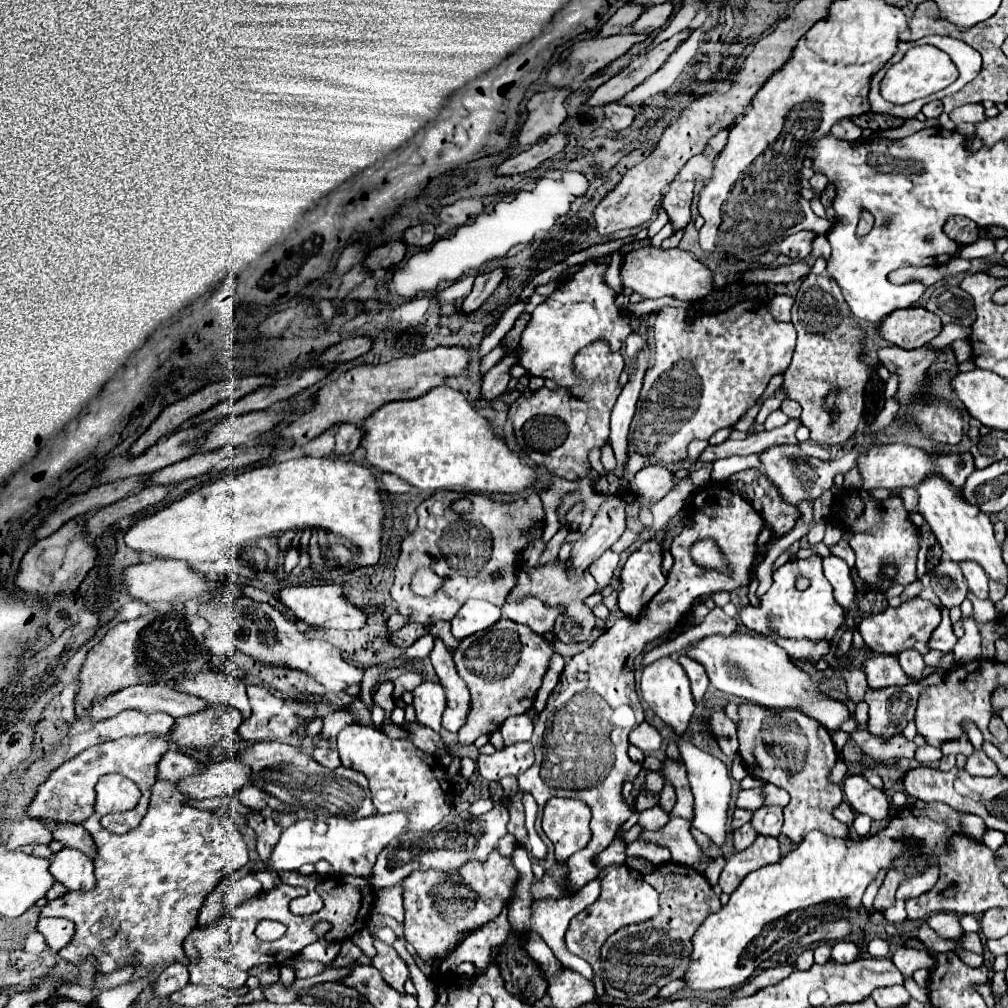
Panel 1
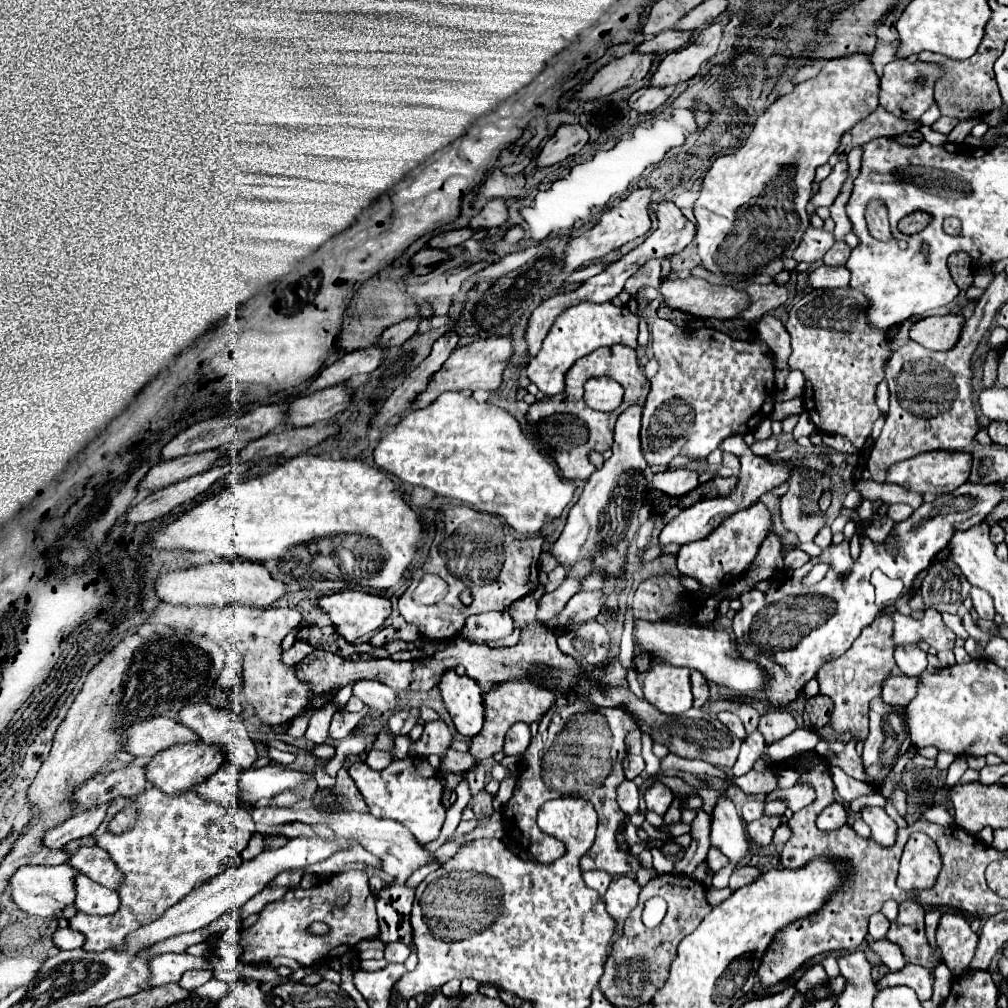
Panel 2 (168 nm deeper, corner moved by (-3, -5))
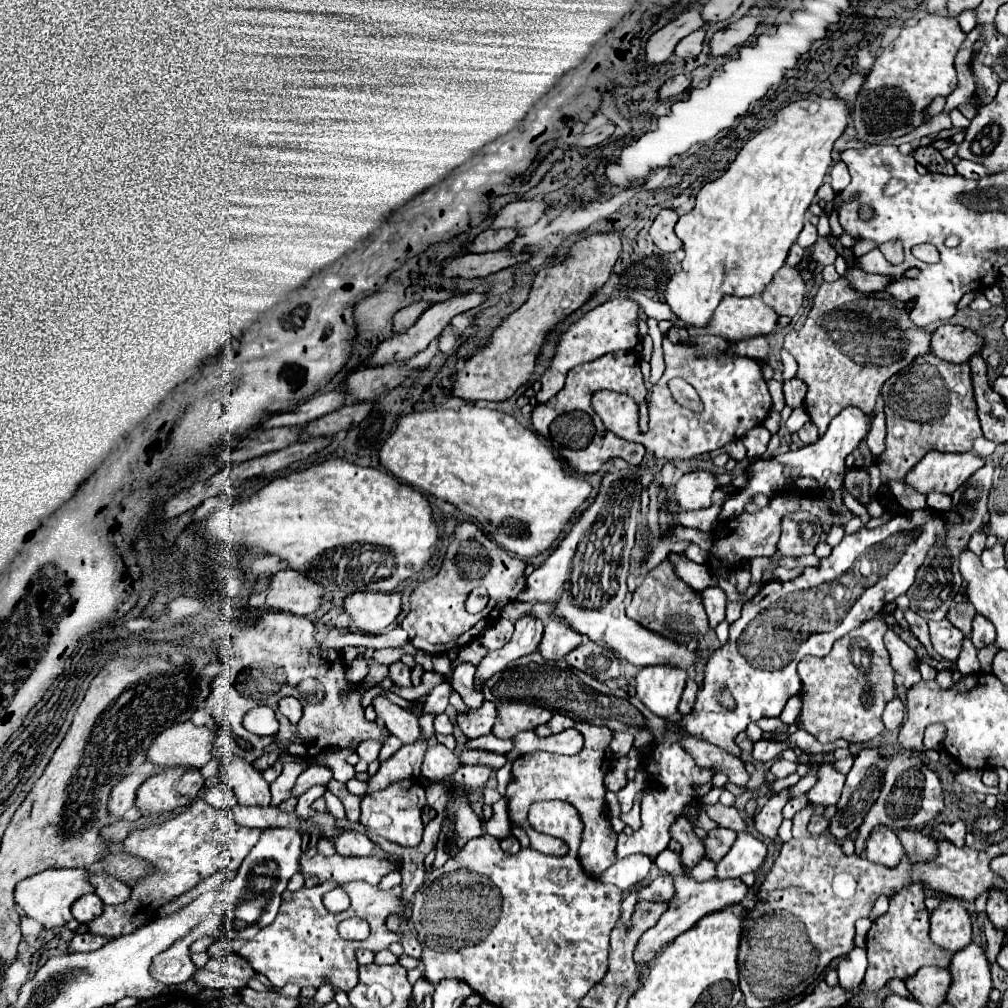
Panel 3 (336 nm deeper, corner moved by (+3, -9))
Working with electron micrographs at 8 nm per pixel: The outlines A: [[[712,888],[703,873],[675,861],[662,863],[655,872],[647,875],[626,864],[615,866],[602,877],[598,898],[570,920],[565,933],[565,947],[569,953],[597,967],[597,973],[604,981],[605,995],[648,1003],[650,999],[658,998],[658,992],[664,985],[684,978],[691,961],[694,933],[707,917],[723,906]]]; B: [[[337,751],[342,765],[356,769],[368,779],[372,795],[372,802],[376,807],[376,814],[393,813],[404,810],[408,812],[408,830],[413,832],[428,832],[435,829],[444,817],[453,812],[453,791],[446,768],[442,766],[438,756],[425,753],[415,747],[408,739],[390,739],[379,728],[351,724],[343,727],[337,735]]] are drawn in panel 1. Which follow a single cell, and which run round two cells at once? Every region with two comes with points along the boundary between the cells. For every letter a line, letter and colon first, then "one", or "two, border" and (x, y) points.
A: two, border (643, 875), (658, 893), (659, 910), (648, 920), (620, 926), (601, 945), (597, 967)
B: one

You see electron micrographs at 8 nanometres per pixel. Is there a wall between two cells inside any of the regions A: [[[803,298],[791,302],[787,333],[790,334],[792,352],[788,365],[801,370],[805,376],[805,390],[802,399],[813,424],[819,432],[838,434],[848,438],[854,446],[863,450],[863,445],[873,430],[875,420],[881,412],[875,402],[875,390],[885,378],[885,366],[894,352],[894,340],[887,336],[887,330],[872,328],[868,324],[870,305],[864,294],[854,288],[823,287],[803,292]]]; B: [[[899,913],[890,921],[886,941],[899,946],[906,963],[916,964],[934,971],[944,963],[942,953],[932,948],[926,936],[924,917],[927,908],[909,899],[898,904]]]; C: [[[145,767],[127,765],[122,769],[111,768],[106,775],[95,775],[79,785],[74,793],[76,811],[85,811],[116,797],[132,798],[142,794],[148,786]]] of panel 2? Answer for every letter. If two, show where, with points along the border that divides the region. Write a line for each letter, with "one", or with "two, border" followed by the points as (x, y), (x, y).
A: one
B: one
C: one

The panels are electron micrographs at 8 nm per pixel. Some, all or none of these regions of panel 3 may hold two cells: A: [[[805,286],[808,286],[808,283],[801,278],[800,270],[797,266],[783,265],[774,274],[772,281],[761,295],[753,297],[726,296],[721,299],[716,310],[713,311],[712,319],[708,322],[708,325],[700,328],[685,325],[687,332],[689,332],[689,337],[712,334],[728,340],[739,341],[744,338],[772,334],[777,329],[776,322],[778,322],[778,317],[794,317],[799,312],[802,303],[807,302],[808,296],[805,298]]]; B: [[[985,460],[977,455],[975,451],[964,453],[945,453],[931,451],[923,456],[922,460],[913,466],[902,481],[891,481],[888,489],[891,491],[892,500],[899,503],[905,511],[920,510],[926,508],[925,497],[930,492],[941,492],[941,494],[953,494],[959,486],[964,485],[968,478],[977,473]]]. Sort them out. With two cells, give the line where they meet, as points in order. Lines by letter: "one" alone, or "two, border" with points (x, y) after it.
A: two, border (760, 295), (759, 297), (778, 316)
B: two, border (901, 481), (913, 488), (925, 495)

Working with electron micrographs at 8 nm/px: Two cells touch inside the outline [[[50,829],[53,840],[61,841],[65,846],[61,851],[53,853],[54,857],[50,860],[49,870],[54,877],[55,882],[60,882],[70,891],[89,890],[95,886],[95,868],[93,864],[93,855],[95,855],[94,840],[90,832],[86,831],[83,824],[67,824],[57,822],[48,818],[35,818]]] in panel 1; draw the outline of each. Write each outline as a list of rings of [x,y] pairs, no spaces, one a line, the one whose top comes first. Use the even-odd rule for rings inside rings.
[[[35,818],[35,821],[50,829],[53,840],[61,841],[64,846],[71,849],[78,849],[78,852],[85,853],[88,858],[92,859],[95,855],[94,840],[83,824],[67,824],[48,818]]]
[[[64,847],[53,853],[49,870],[55,882],[60,882],[70,891],[89,890],[95,886],[95,868],[93,860],[78,849]]]

